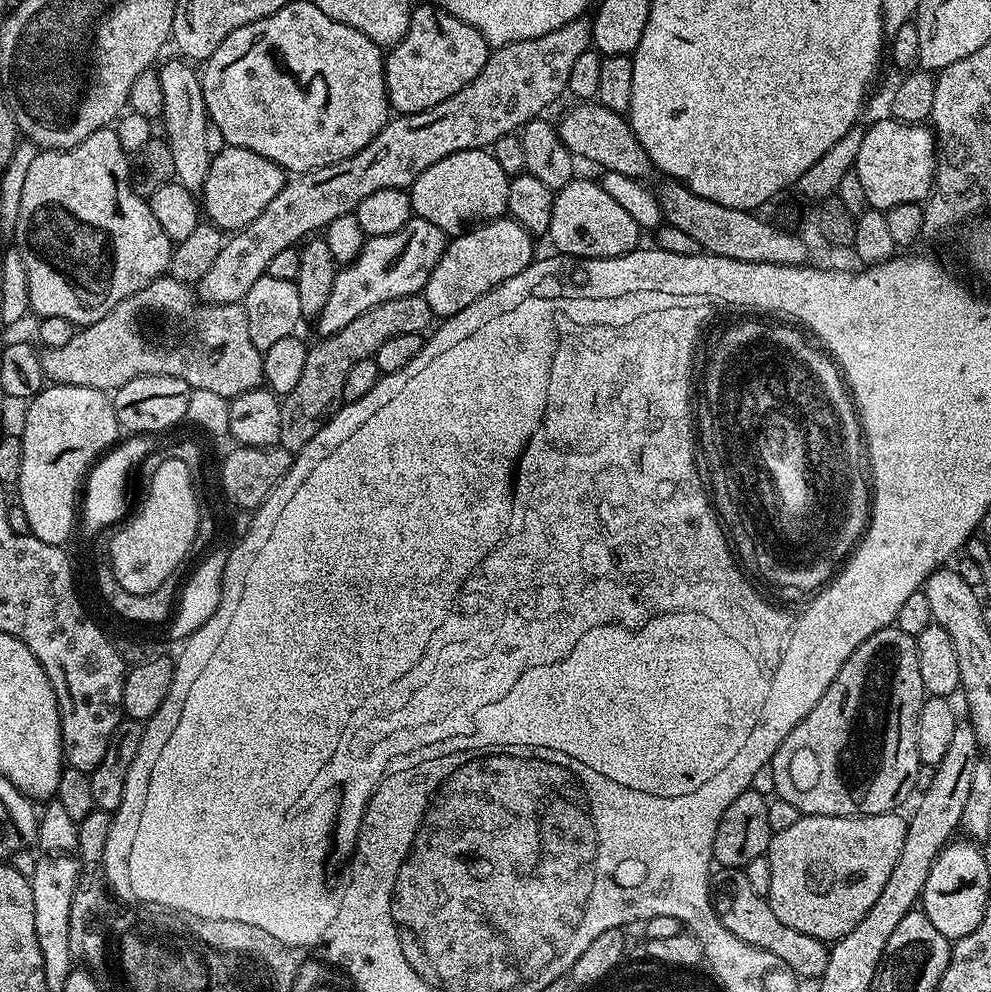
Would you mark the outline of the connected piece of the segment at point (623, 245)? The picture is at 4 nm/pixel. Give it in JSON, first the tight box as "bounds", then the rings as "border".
{"bounds":[546,178,642,260],"border":[[[575,178],[553,195],[546,236],[552,239],[556,247],[553,249],[561,256],[575,256],[577,260],[613,260],[636,251],[641,243],[642,229],[606,190],[602,190],[599,182]]]}

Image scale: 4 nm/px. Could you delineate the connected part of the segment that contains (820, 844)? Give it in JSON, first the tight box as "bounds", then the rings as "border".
{"bounds":[766,811,908,942],"border":[[[899,811],[869,816],[801,815],[794,826],[775,833],[766,853],[770,862],[770,890],[766,897],[770,910],[785,926],[825,942],[835,942],[850,934],[866,918],[866,910],[874,906],[878,894],[882,894],[882,886],[886,886],[894,862],[902,854],[908,820],[900,815]]]}

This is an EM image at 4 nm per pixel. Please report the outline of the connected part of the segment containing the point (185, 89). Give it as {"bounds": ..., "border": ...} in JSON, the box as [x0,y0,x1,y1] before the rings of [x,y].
{"bounds":[157,56,214,194],"border":[[[173,56],[174,58],[166,61],[165,59],[157,69],[160,86],[162,86],[162,102],[164,103],[164,123],[163,139],[168,141],[170,158],[174,158],[174,180],[175,183],[186,186],[194,194],[199,193],[206,182],[206,174],[210,170],[210,162],[214,155],[213,149],[208,149],[208,132],[210,133],[210,121],[208,111],[204,105],[204,95],[201,90],[199,73],[193,65],[190,65],[185,59]]]}

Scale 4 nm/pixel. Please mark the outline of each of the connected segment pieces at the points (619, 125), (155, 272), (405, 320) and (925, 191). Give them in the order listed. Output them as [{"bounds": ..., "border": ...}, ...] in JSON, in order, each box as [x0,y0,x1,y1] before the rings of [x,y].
[{"bounds":[558,102,654,181],"border":[[[580,102],[558,121],[558,131],[561,141],[567,146],[574,157],[581,161],[593,160],[601,164],[604,172],[626,174],[630,178],[643,181],[644,176],[654,172],[652,160],[642,150],[638,138],[632,132],[632,127],[621,113],[604,108],[599,102]]]},{"bounds":[14,126,174,329],"border":[[[112,126],[94,130],[90,138],[73,148],[38,152],[22,186],[22,206],[14,232],[30,286],[29,309],[40,318],[66,318],[77,329],[106,318],[118,302],[165,275],[174,247],[166,230],[158,226],[147,199],[133,188],[129,153],[122,150]]]},{"bounds":[279,294,433,454],"border":[[[422,294],[403,296],[402,298],[394,298],[390,302],[382,302],[370,310],[366,310],[366,314],[358,314],[358,318],[354,318],[354,322],[342,326],[342,330],[338,330],[333,336],[317,339],[317,344],[313,343],[308,349],[306,366],[302,370],[302,375],[294,386],[294,390],[290,390],[290,394],[286,394],[280,401],[282,434],[280,435],[279,447],[293,454],[298,453],[302,450],[302,446],[306,446],[306,442],[310,442],[310,438],[314,438],[314,434],[318,434],[318,430],[324,428],[330,417],[344,404],[342,385],[346,383],[346,373],[349,372],[350,366],[363,360],[373,359],[378,346],[382,346],[382,342],[386,342],[386,338],[395,338],[398,334],[427,333],[429,331],[428,323],[433,323],[433,320],[430,306]]]},{"bounds":[854,118,936,210],"border":[[[893,118],[877,119],[877,124],[867,125],[854,171],[862,190],[866,190],[869,209],[887,210],[902,206],[902,202],[919,204],[933,191],[936,179],[936,137],[931,127],[904,124]]]}]

